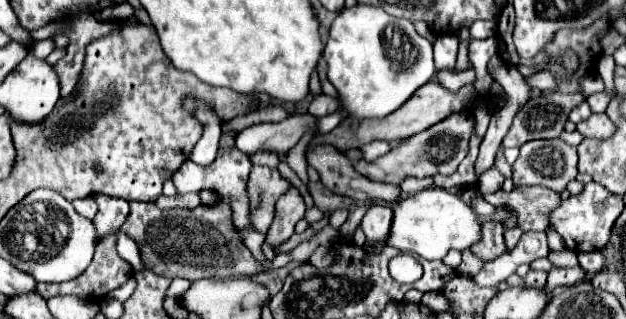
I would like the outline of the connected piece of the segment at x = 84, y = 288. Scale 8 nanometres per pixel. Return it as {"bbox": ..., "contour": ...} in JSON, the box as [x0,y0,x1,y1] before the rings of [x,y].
{"bbox":[36,236,132,298],"contour":[[[104,236],[98,240],[96,254],[88,270],[76,280],[62,283],[36,284],[36,292],[44,298],[58,294],[76,294],[80,298],[92,298],[94,294],[106,296],[114,288],[120,288],[132,276],[132,266],[118,256],[114,236]]]}

